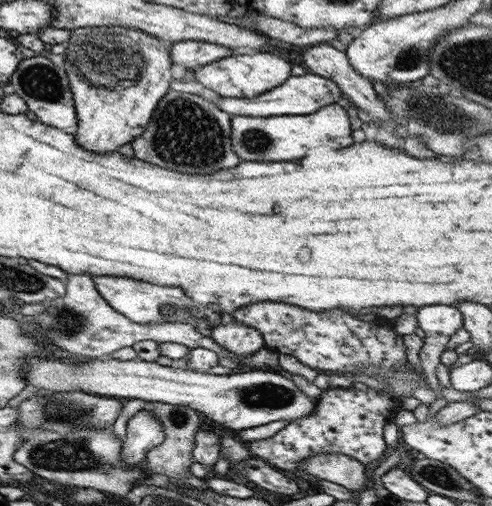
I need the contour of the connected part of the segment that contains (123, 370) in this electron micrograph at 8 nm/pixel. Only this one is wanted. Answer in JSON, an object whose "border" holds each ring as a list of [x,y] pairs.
{"border":[[[31,357],[27,358],[23,366],[23,375],[28,388],[47,393],[79,391],[107,398],[126,397],[128,400],[139,399],[144,403],[181,405],[203,413],[212,422],[235,433],[278,420],[291,422],[302,419],[314,409],[314,399],[308,399],[300,393],[299,387],[295,387],[289,376],[263,370],[213,375],[187,368],[163,366],[137,357],[127,361],[111,357],[103,360],[93,358],[77,364],[73,364],[73,361],[64,363],[54,357]]]}

